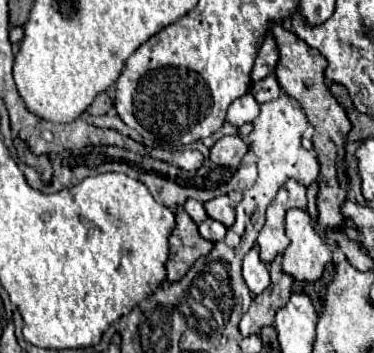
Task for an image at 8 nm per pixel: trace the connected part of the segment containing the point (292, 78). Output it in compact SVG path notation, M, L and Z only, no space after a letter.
M272 25L274 39L278 43L280 61L276 65L276 77L280 87L292 95L304 109L310 125L314 127L314 151L318 153L320 161L320 179L318 179L318 231L324 233L324 229L338 229L338 227L354 227L350 219L342 215L342 205L348 195L348 173L344 165L344 141L350 131L350 121L346 111L340 107L340 103L334 99L330 89L324 81L324 69L328 67L328 61L312 47L308 47L304 41L300 41L292 31L286 31L282 25Z

